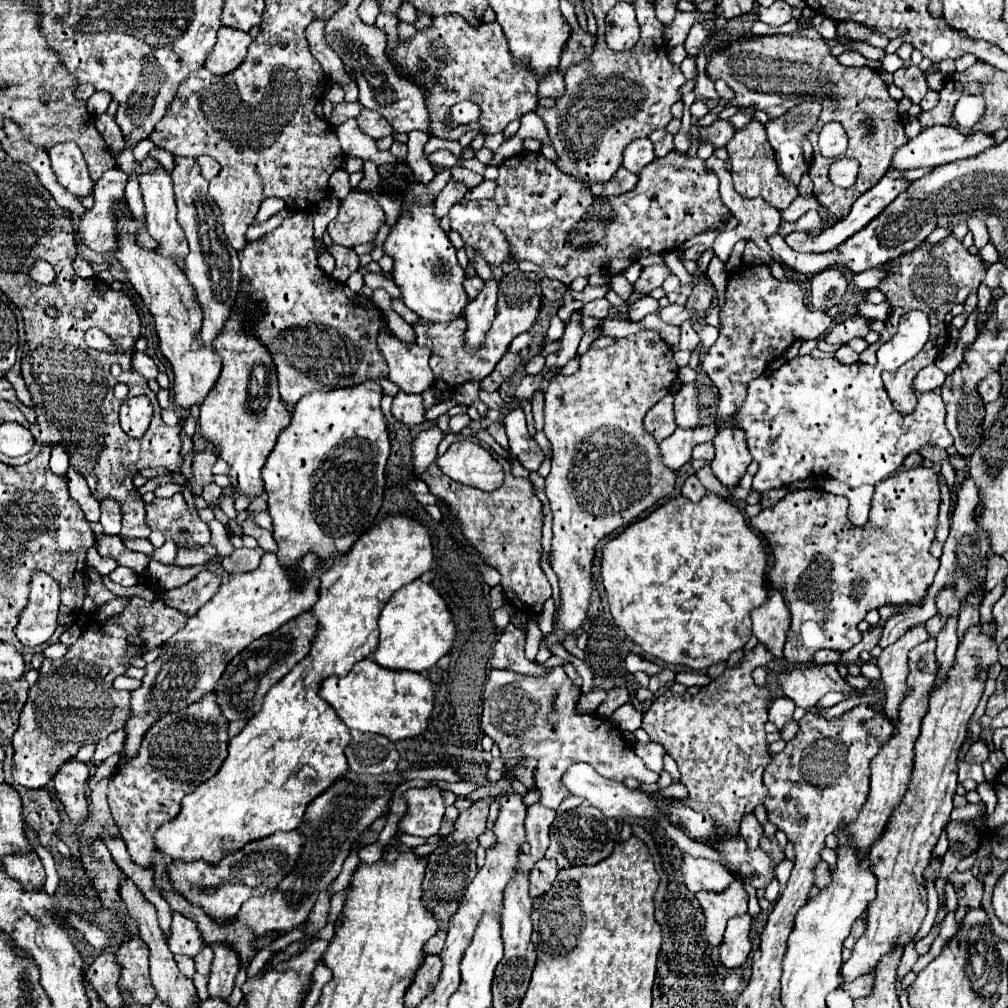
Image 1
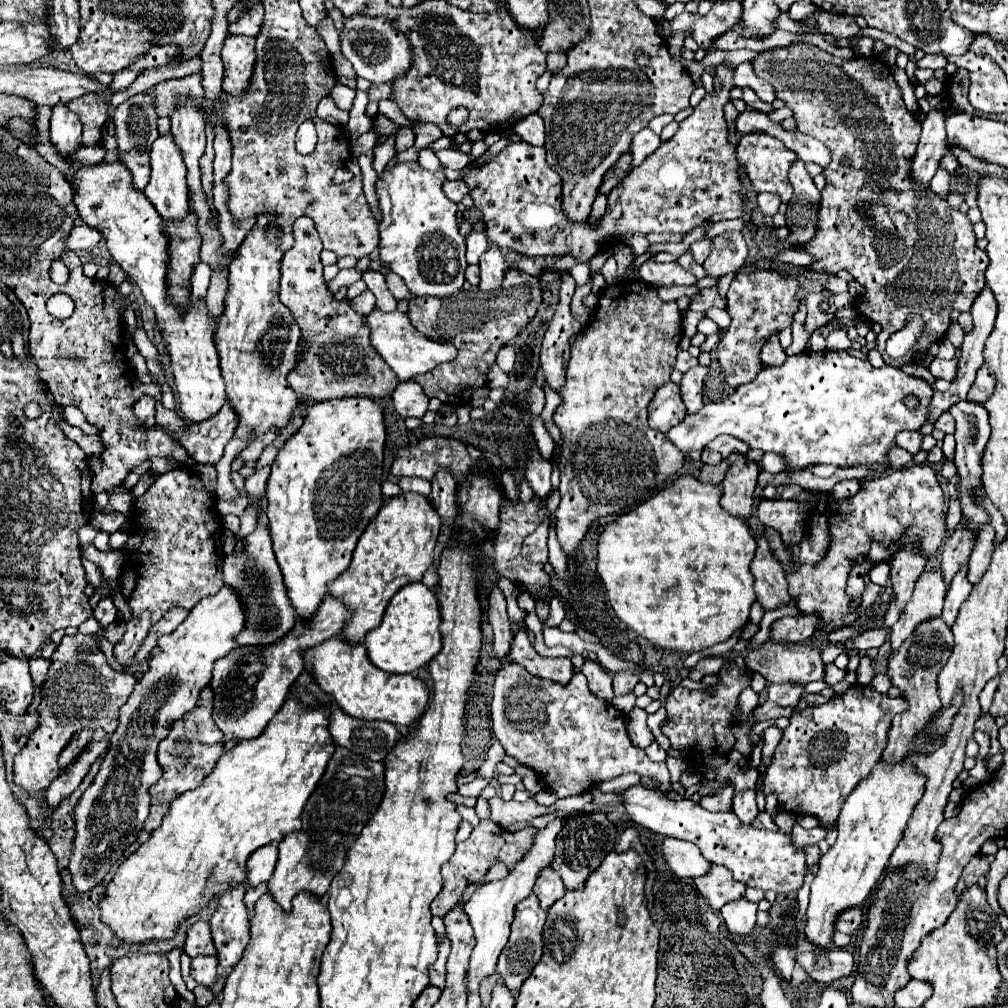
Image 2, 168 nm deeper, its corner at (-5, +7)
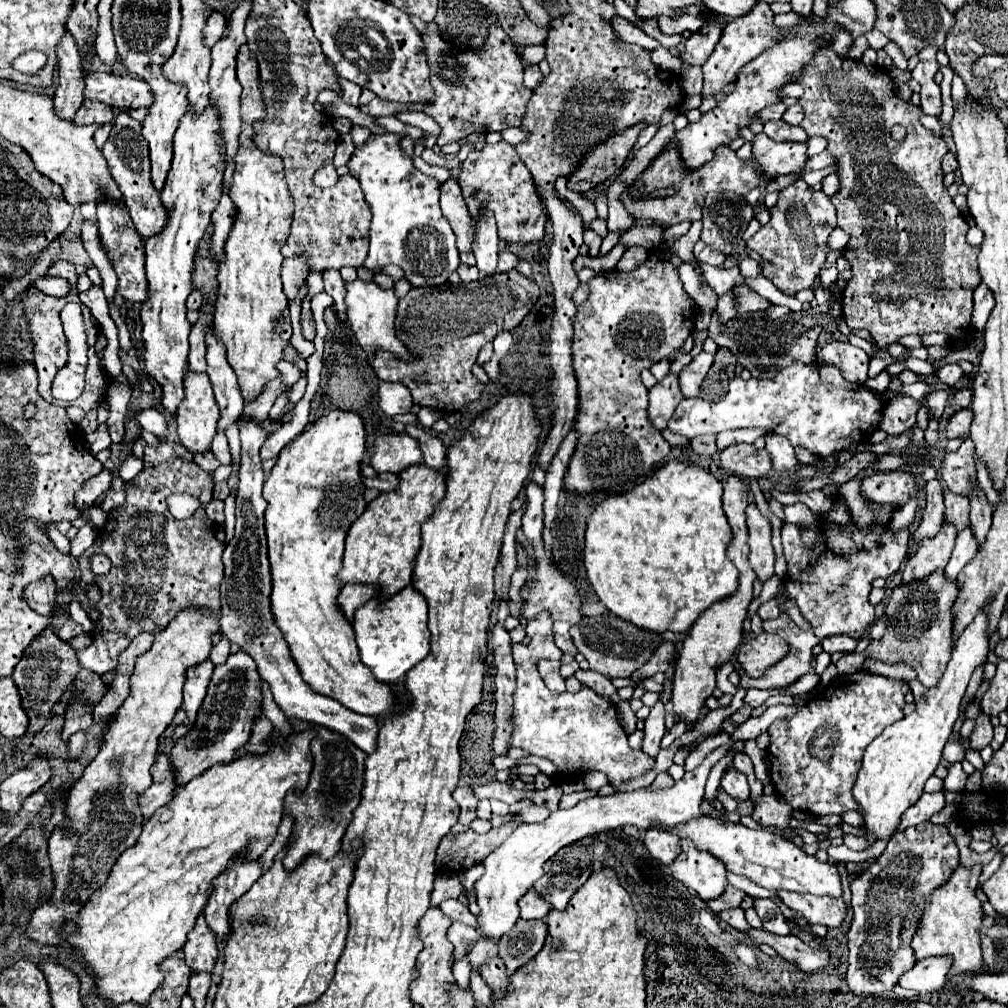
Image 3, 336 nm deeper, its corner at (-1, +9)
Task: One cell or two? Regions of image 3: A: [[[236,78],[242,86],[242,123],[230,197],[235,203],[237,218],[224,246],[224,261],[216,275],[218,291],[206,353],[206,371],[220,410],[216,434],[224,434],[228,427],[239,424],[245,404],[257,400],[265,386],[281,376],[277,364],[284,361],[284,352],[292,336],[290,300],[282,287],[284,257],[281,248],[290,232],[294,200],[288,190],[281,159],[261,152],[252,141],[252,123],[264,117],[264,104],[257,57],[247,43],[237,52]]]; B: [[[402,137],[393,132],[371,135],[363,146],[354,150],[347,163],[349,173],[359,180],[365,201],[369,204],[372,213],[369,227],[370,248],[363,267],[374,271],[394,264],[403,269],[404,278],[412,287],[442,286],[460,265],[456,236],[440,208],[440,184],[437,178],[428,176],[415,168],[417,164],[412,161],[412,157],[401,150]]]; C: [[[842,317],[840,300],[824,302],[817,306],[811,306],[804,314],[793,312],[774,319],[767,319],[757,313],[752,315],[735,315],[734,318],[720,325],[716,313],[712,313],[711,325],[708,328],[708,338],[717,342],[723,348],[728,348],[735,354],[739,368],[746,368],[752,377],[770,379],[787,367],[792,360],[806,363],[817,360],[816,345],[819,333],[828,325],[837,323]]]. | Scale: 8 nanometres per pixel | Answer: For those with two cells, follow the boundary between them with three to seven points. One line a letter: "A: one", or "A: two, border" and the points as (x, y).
A: two, border (213, 330), (213, 335), (224, 346), (225, 360), (235, 374), (237, 388), (246, 402)
B: one
C: one

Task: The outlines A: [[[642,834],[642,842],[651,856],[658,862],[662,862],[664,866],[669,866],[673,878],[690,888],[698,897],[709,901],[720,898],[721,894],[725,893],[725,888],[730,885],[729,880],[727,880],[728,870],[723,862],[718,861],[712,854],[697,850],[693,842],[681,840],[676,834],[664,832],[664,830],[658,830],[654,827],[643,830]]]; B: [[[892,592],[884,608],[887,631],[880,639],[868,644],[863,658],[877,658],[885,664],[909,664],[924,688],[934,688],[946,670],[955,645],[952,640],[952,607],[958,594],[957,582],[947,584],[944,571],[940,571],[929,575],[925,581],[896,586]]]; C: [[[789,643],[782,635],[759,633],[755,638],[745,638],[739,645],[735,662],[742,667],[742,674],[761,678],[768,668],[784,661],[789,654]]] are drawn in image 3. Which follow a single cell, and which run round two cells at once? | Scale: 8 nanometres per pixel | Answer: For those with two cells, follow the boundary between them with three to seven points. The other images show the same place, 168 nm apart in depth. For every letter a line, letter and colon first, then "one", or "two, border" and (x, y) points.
A: two, border (681, 840), (679, 842), (681, 851), (678, 858), (668, 865)
B: one
C: one

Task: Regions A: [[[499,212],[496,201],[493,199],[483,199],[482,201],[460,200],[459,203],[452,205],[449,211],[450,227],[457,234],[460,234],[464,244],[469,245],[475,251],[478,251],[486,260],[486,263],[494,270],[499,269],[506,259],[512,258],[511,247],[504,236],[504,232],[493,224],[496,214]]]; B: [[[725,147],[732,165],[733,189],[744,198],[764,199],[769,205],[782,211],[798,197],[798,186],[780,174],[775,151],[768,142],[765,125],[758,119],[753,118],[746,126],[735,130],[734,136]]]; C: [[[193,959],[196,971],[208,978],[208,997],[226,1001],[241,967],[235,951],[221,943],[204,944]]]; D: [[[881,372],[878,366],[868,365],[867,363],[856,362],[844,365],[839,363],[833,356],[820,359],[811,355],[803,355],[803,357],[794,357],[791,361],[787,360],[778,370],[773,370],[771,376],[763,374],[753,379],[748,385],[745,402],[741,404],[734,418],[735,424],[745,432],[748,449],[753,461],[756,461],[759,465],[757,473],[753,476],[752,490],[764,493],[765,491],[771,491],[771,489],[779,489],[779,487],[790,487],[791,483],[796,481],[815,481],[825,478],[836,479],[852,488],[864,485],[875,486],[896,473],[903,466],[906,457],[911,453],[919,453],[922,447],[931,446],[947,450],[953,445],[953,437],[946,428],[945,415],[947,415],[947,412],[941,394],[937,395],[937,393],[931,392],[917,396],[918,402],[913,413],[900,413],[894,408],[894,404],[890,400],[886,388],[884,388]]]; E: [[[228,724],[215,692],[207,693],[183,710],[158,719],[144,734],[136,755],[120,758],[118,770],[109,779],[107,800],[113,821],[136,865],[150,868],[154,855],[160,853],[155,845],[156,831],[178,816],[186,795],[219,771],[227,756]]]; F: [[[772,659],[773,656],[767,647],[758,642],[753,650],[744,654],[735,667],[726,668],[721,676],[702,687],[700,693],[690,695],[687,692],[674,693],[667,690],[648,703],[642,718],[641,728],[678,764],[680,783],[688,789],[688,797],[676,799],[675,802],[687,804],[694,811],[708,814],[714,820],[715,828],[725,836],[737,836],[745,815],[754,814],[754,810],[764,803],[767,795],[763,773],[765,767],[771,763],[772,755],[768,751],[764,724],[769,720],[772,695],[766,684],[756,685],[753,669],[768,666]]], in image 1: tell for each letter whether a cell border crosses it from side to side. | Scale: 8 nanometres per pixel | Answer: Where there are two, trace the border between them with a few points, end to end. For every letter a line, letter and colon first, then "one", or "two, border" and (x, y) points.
A: one
B: one
C: two, border (211, 944), (213, 957), (208, 977)
D: one
E: one
F: one

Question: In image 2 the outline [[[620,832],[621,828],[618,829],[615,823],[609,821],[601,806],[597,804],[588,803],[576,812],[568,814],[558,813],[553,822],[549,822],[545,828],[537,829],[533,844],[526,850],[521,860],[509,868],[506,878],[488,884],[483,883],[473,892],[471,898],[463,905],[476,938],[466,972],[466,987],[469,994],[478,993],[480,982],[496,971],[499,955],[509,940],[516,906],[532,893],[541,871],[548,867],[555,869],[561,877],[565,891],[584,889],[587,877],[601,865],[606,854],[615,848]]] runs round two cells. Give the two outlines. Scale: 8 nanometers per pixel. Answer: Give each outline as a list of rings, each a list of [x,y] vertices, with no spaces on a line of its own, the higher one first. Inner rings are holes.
[[[588,803],[576,812],[568,814],[558,813],[553,822],[549,822],[545,828],[537,829],[533,844],[526,850],[526,854],[521,860],[509,868],[507,877],[503,880],[483,883],[479,886],[467,903],[463,905],[465,914],[474,930],[476,945],[470,956],[468,972],[466,972],[466,987],[468,993],[478,993],[480,982],[486,979],[486,976],[494,974],[499,955],[505,948],[510,935],[510,926],[513,923],[516,906],[532,893],[538,875],[544,868],[552,867],[554,861],[554,852],[556,849],[556,839],[563,829],[566,820],[575,815],[593,815],[593,813],[603,813],[601,806]]]
[[[604,813],[575,815],[566,820],[556,839],[556,849],[552,864],[552,868],[561,877],[565,891],[584,889],[587,877],[601,865],[606,854],[609,854],[615,848],[620,832],[621,828],[618,829],[615,823],[609,821]]]

